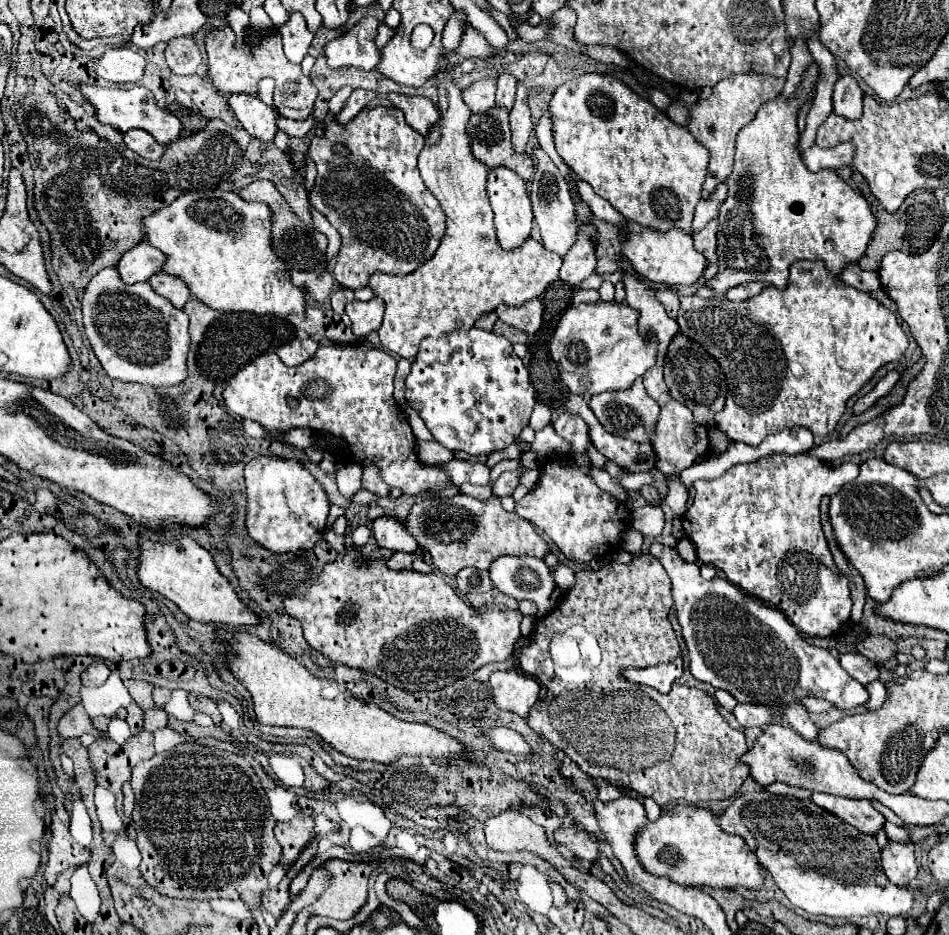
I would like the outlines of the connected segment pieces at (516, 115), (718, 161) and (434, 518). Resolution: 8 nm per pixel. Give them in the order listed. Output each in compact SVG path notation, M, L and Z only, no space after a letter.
M523 82L517 84L517 96L509 114L509 122L513 132L513 148L515 152L523 152L533 132L533 120L529 112L529 90L525 88Z
M761 74L731 76L727 82L719 82L717 88L713 88L713 94L709 100L699 100L691 108L691 122L687 128L695 136L695 140L699 144L705 144L705 148L709 150L703 198L707 198L715 190L715 186L721 184L729 176L737 132L755 118L755 112L765 100L773 100L783 90L783 84L785 84L785 78L771 78L771 76L761 76Z
M457 494L455 498L425 496L413 504L405 526L419 546L429 550L433 564L445 576L455 576L467 566L489 570L489 564L493 564L497 556L545 558L549 554L549 544L535 532L535 528L515 512L503 510L497 496L491 496L485 502L467 494Z

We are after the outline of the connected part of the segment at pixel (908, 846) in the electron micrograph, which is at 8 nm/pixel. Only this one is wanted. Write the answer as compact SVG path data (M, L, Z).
M887 840L887 846L883 848L883 870L893 884L907 886L917 874L915 844Z

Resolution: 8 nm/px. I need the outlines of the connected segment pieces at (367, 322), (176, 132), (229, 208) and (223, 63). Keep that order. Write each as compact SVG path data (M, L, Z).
M373 298L371 302L353 300L345 306L345 314L351 318L353 332L359 338L365 338L369 332L381 328L383 310L385 310L385 304L381 298Z
M83 84L79 88L81 88L85 100L89 100L95 106L97 118L103 124L115 126L119 132L127 132L131 128L141 128L141 130L147 130L149 134L153 134L161 146L177 140L183 132L183 124L179 122L179 118L175 114L171 114L169 110L157 106L157 102L153 100L153 94L147 88L135 86L129 90L121 90L121 88L99 88L99 86L89 86L89 84Z
M211 190L211 192L189 192L177 198L173 204L145 218L147 242L167 254L165 272L181 278L191 288L191 294L219 312L251 312L257 316L279 316L291 314L305 316L307 292L291 282L291 274L283 260L271 246L271 208L257 202L247 202L235 192Z
M229 26L211 30L211 34L205 40L205 44L207 44L207 78L213 82L213 86L223 94L233 94L233 92L257 94L257 82L265 76L271 76L275 80L273 98L275 98L275 106L277 106L279 114L285 118L291 118L291 120L307 120L313 112L317 88L313 86L309 76L305 76L301 72L301 66L289 64L289 60L285 60L285 54L281 48L281 36L279 34L263 36L259 42L259 48L251 48L253 58L247 58L243 52L235 50L233 42L235 42L235 32Z

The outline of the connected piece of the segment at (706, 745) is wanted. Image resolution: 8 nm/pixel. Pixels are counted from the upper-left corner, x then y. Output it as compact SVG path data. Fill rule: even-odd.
M637 684L649 700L657 700L657 708L669 716L669 724L673 724L673 732L677 732L677 744L673 744L673 756L669 760L661 760L661 764L653 764L653 768L633 768L633 772L625 772L625 768L617 768L617 764L593 764L593 760L585 760L585 752L577 752L553 724L549 724L549 716L545 712L537 712L531 708L527 724L545 736L551 744L563 750L569 758L573 758L583 772L593 778L607 780L619 788L631 788L639 792L643 798L653 798L661 808L669 808L675 804L697 804L701 800L727 800L731 798L741 784L749 778L749 768L741 764L741 756L749 750L745 742L745 734L733 730L725 718L719 714L715 700L703 690L695 690L689 686L673 684L669 694L661 694L649 686Z

